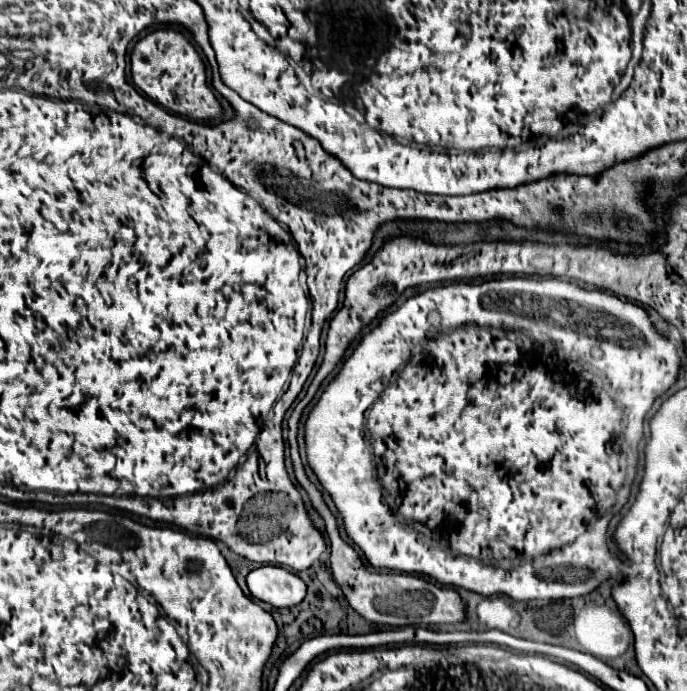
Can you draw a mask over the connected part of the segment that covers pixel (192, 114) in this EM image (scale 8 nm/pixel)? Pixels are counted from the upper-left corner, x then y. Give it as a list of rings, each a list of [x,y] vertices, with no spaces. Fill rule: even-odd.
[[[154,30],[140,38],[130,54],[132,82],[156,104],[190,120],[212,120],[222,116],[222,106],[206,84],[206,68],[194,44],[178,30]]]

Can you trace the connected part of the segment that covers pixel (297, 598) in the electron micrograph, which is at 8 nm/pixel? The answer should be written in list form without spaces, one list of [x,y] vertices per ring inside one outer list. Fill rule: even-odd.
[[[260,566],[248,574],[246,582],[254,598],[274,608],[296,606],[306,596],[304,580],[278,566]]]

